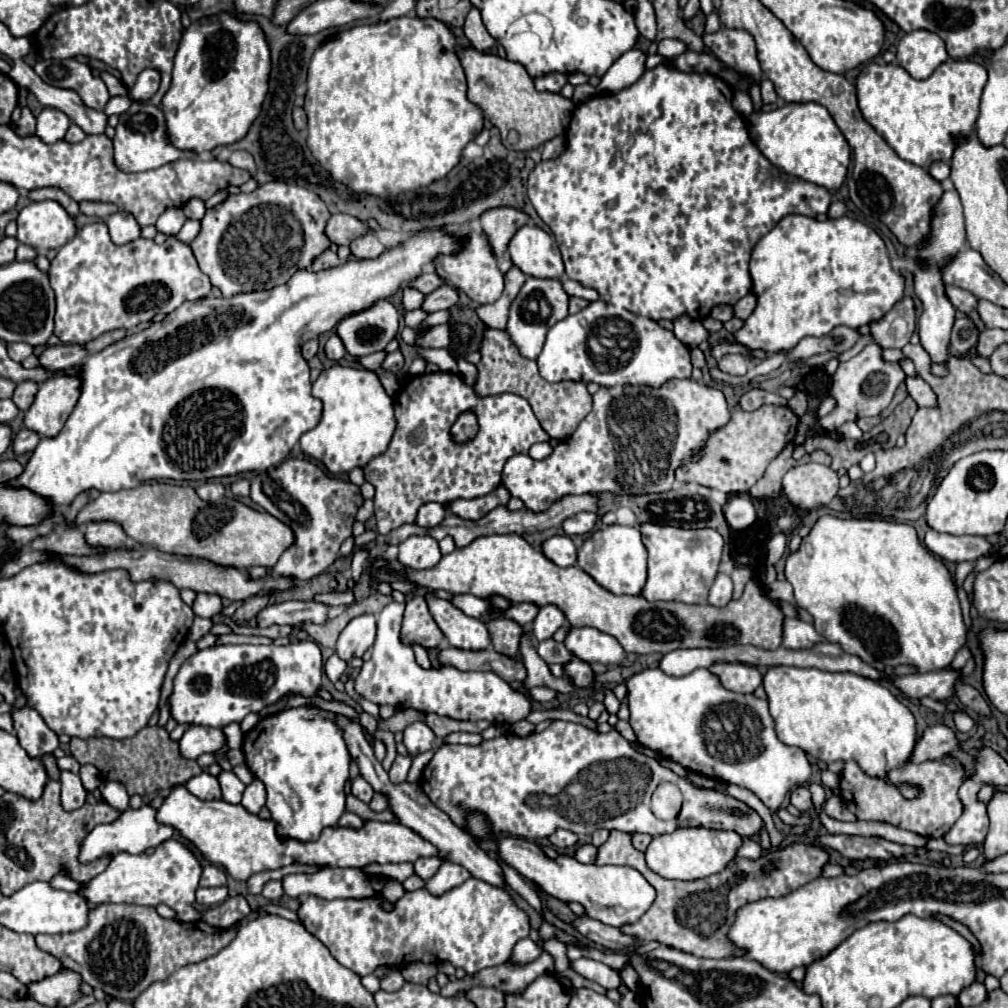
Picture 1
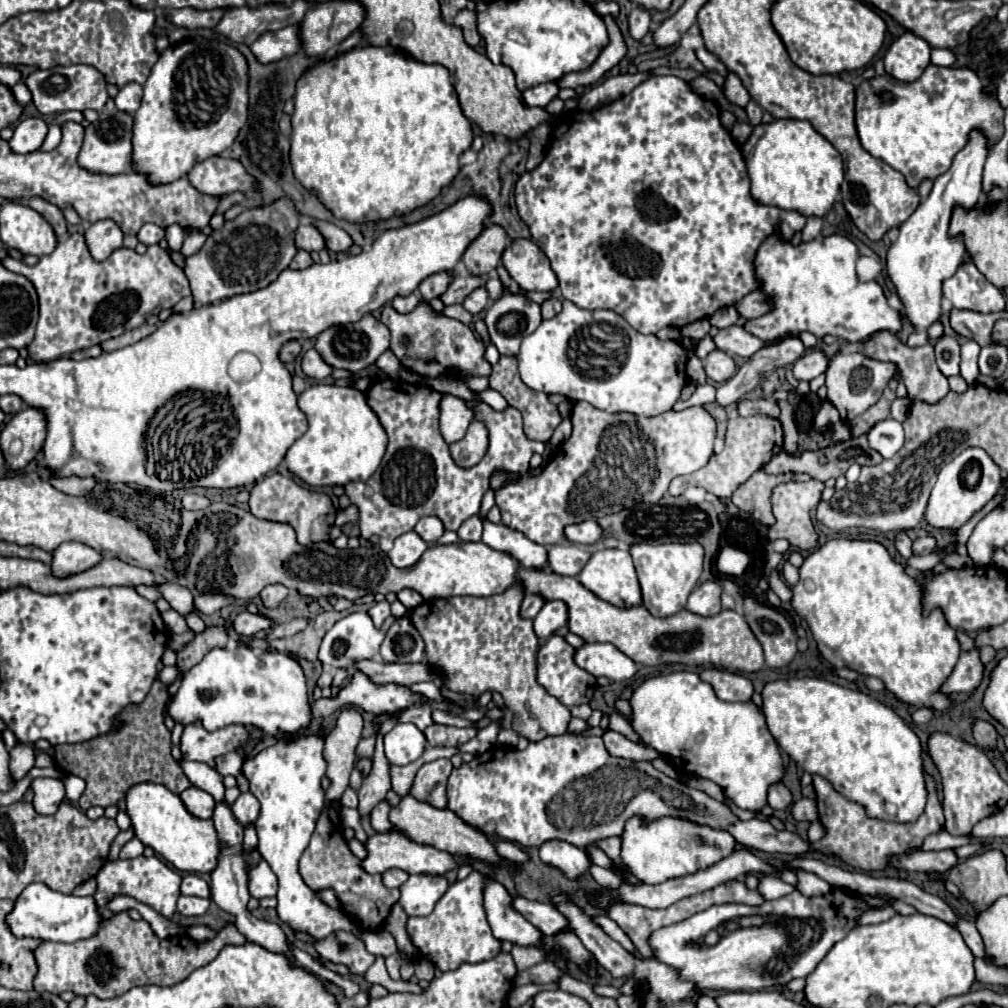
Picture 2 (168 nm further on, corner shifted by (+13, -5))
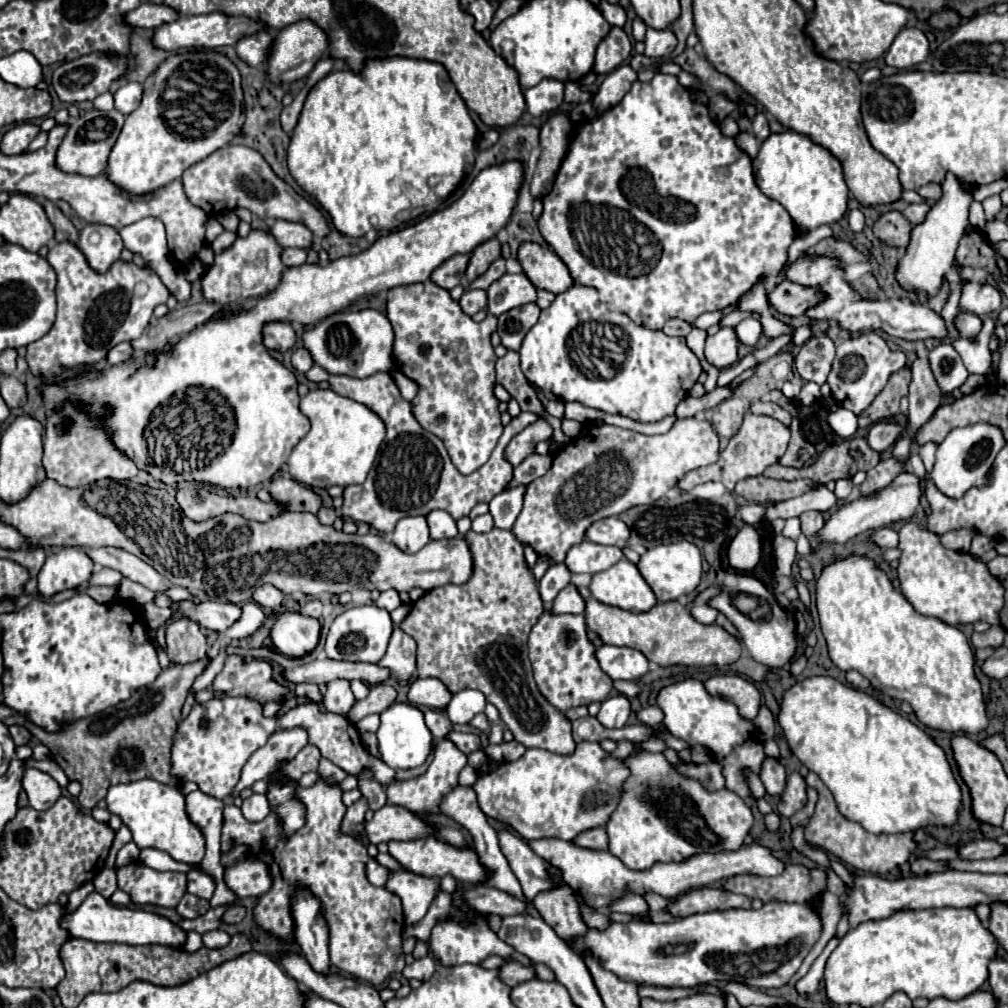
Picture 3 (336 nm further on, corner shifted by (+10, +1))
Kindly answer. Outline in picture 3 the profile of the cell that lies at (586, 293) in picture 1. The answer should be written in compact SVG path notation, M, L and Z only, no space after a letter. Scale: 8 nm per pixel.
M504 274L488 290L488 312L500 316L536 300L536 288L526 274Z

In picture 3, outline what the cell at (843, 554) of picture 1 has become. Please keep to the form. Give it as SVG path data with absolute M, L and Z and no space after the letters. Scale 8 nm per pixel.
M852 556L842 562L834 562L822 570L816 588L816 606L820 616L820 628L828 642L830 660L840 670L858 670L866 676L872 688L880 690L886 696L896 700L904 700L912 706L916 718L934 730L942 732L968 732L978 734L986 730L986 702L980 688L980 682L974 674L974 652L966 640L966 636L938 620L918 614L912 604L892 588L888 576L874 566L872 560L862 556Z

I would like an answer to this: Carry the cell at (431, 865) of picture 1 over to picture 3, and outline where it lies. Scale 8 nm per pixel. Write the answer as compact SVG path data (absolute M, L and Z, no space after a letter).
M368 860L366 862L366 878L370 884L374 886L384 886L384 880L388 878L388 870L384 866L380 866L376 860Z

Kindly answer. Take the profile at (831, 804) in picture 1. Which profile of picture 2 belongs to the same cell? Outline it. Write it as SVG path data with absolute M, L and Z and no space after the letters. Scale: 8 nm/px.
M801 798L799 802L795 802L795 804L793 804L793 818L795 818L795 820L807 820L807 822L819 820L819 812L817 812L815 800Z

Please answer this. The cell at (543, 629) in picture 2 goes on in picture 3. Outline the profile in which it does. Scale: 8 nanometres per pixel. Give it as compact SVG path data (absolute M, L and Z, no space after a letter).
M570 582L568 588L564 588L556 600L552 602L554 614L582 614L584 612L584 598L580 596L578 588Z

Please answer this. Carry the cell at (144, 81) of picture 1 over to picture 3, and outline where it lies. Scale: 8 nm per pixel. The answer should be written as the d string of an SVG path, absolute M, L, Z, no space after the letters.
M126 82L126 84L122 84L116 90L116 94L114 94L114 106L124 116L134 112L138 108L140 100L142 100L142 84L138 84L138 82Z

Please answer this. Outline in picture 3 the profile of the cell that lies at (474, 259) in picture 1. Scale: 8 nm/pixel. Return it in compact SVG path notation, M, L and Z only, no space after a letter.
M466 288L464 294L462 294L462 298L458 300L458 304L460 304L460 308L462 308L464 314L474 316L478 310L486 308L486 300L488 298L486 298L484 290L470 290L470 288Z

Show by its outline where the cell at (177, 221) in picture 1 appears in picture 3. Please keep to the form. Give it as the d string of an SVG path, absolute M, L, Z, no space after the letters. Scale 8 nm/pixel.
M144 218L118 232L124 240L124 248L128 248L132 254L140 254L178 302L190 300L190 284L168 254L162 220Z

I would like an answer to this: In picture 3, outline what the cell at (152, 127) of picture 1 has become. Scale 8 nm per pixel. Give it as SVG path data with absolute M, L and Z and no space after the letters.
M90 110L90 112L84 112L82 116L74 118L70 122L70 128L68 128L64 140L60 142L60 146L56 150L56 168L60 168L62 172L82 174L82 176L102 174L106 168L106 162L108 162L108 154L110 154L122 126L124 126L124 114L120 114L118 110L110 110L110 112Z

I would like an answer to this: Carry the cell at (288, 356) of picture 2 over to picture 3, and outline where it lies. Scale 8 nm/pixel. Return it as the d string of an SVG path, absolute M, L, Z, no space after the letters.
M276 320L276 322L268 322L262 328L262 342L268 350L276 350L276 352L286 352L294 346L296 342L296 334L292 330L292 326L288 322Z

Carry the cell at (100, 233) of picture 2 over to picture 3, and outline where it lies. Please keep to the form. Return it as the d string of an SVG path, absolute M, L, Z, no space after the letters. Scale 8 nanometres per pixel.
M88 224L80 232L78 248L86 256L88 266L104 274L120 258L124 246L122 246L122 238L114 228L102 224Z

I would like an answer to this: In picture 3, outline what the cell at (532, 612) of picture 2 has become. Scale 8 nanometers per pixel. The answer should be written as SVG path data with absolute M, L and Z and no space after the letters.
M554 564L548 568L548 572L544 574L544 578L540 580L540 596L544 600L544 604L552 604L552 600L558 596L558 592L562 588L566 588L570 584L570 572L566 568L566 564Z

